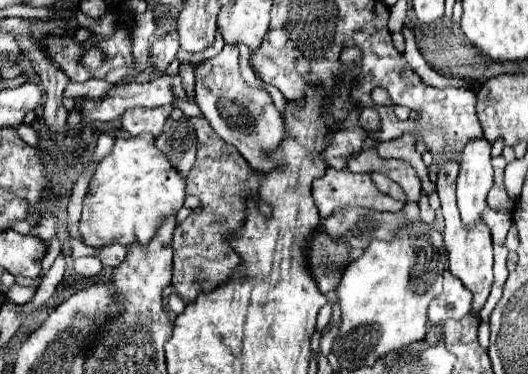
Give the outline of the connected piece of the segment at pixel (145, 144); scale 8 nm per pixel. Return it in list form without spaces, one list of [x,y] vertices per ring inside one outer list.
[[[144,133],[130,139],[116,139],[112,151],[102,157],[88,183],[78,233],[84,245],[104,247],[120,243],[148,243],[162,219],[184,205],[184,179],[156,149],[154,137]]]

